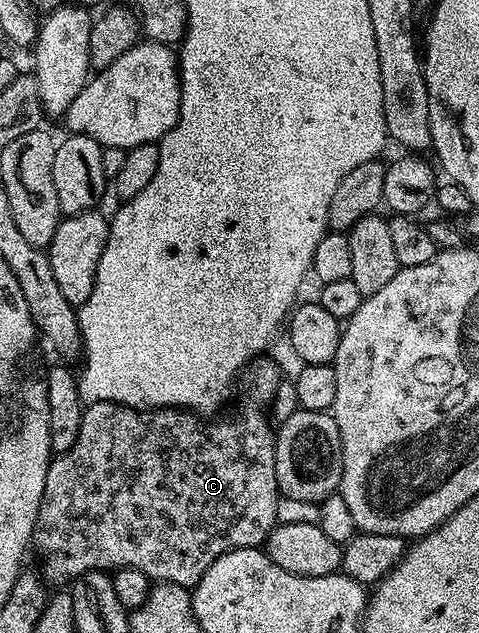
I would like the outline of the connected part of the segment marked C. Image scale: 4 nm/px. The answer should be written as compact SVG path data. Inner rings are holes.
M263 354L255 356L242 369L240 373L241 387L243 384L244 387L250 389L247 390L246 397L239 402L238 409L231 416L203 418L181 408L148 408L143 410L103 400L85 405L82 410L80 434L76 434L76 442L67 452L57 453L48 466L44 494L40 498L38 521L34 524L32 537L33 551L38 551L42 556L41 575L47 581L53 582L55 580L58 586L62 586L67 582L77 580L86 572L131 568L132 570L140 570L144 575L149 576L151 581L175 584L192 590L200 582L204 570L208 570L208 566L212 566L212 562L216 562L216 558L220 558L237 548L256 548L265 545L266 537L278 523L278 501L280 499L278 483L276 482L276 458L274 457L276 432L272 424L270 428L271 417L268 415L268 409L273 405L278 387L283 383L284 376L278 369L277 362L270 357L270 354Z

